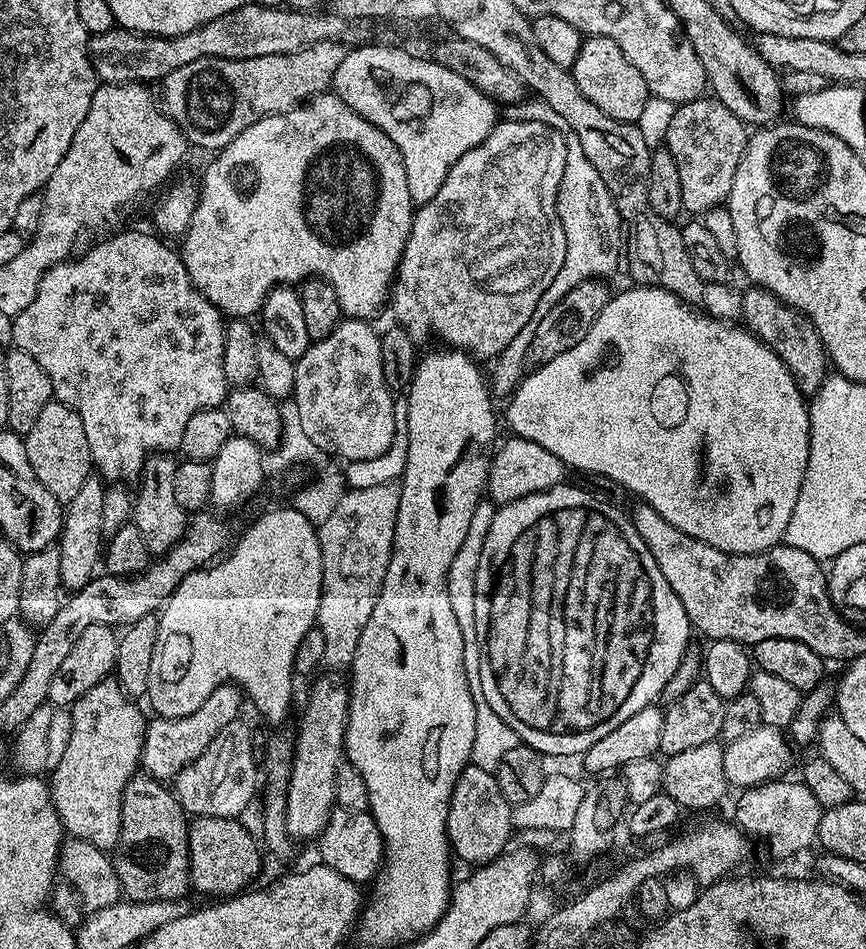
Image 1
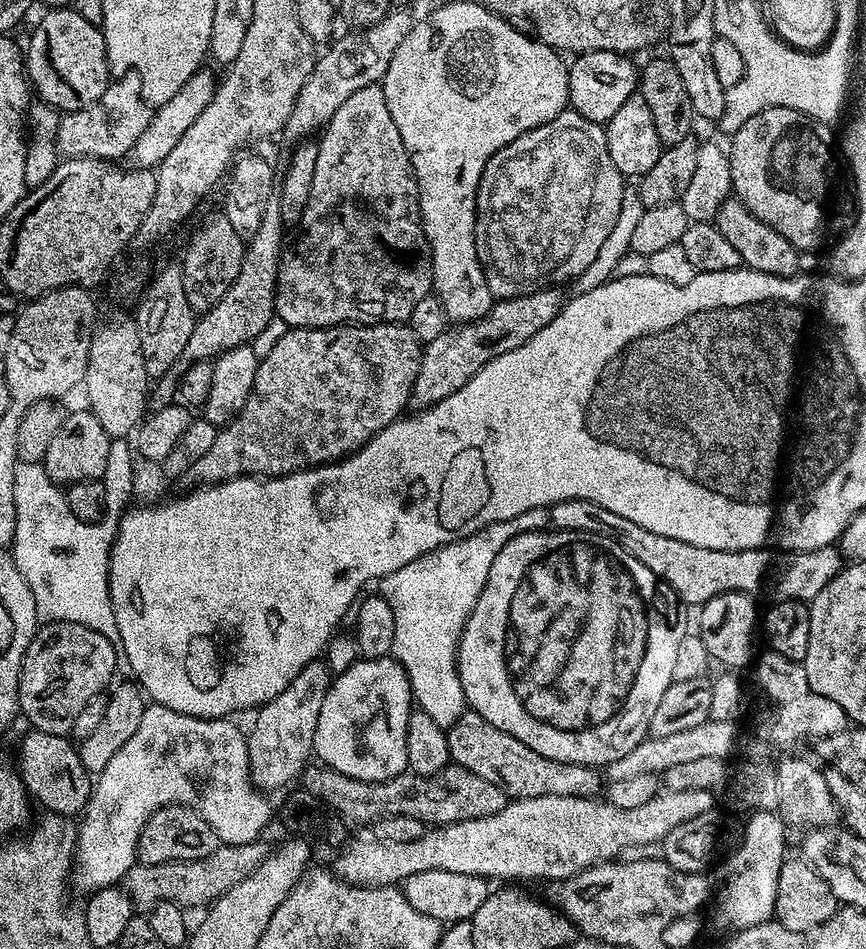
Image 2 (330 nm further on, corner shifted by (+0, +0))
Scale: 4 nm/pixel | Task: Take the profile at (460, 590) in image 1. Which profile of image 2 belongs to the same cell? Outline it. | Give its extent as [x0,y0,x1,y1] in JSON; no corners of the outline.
[379,508,549,730]

